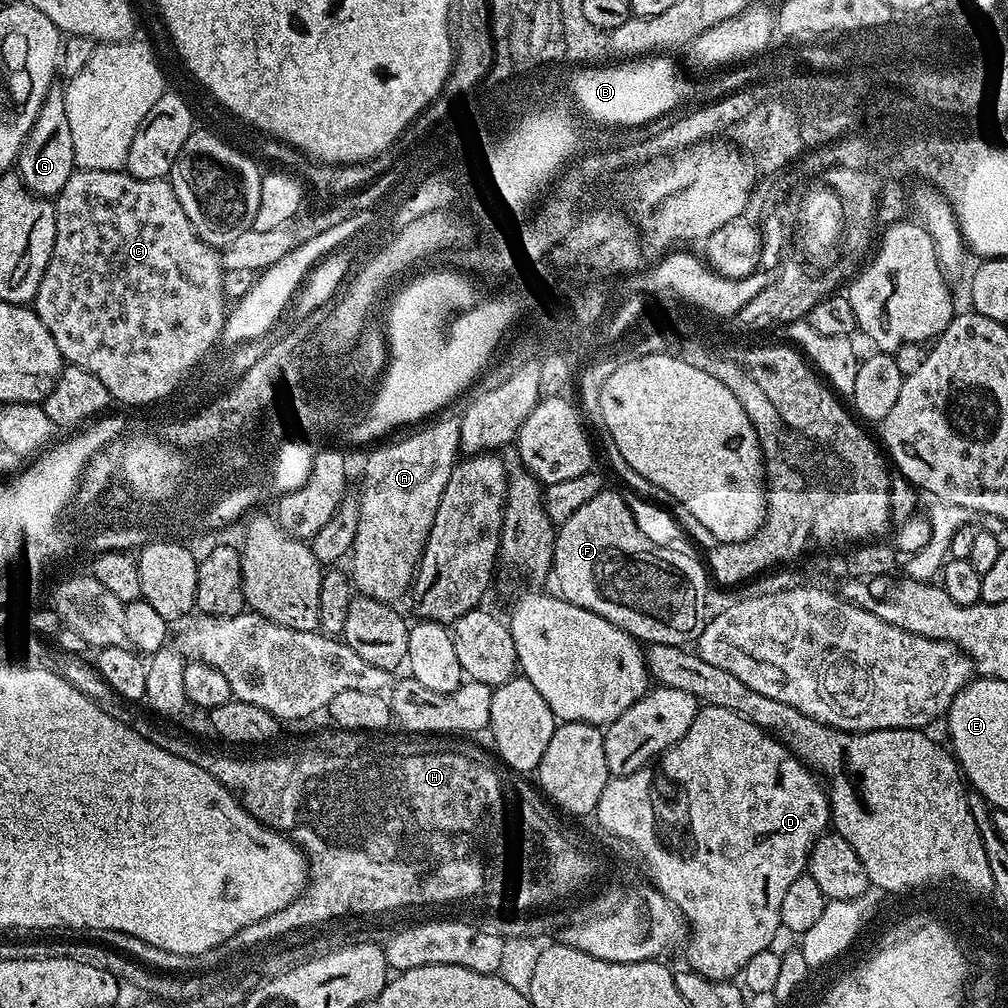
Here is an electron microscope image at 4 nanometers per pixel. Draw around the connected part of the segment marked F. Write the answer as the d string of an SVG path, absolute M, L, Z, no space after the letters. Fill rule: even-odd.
M605 490L600 492L594 498L590 498L584 506L578 509L575 514L570 514L570 518L566 518L566 522L559 525L555 529L554 539L552 542L552 567L550 569L551 579L556 579L555 591L558 593L560 599L568 600L574 606L582 606L582 610L590 610L594 614L598 614L602 618L606 618L610 622L614 622L614 626L618 626L622 630L626 630L632 635L635 640L643 642L645 645L649 644L679 644L681 646L688 646L693 643L693 633L697 631L698 623L696 619L700 616L700 607L703 606L704 600L700 595L707 590L710 585L710 576L706 571L705 565L700 560L694 562L689 560L688 556L681 556L679 552L664 551L661 546L655 542L650 542L645 534L639 530L634 515L627 508L623 495L618 491L611 492Z

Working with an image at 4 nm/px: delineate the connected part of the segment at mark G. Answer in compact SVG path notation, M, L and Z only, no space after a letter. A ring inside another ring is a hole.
M53 86L46 94L42 106L38 110L38 118L26 138L20 154L16 158L20 181L36 196L55 198L62 186L70 179L70 174L77 171L74 162L74 138L70 135L70 118L66 118L66 102L64 88Z

